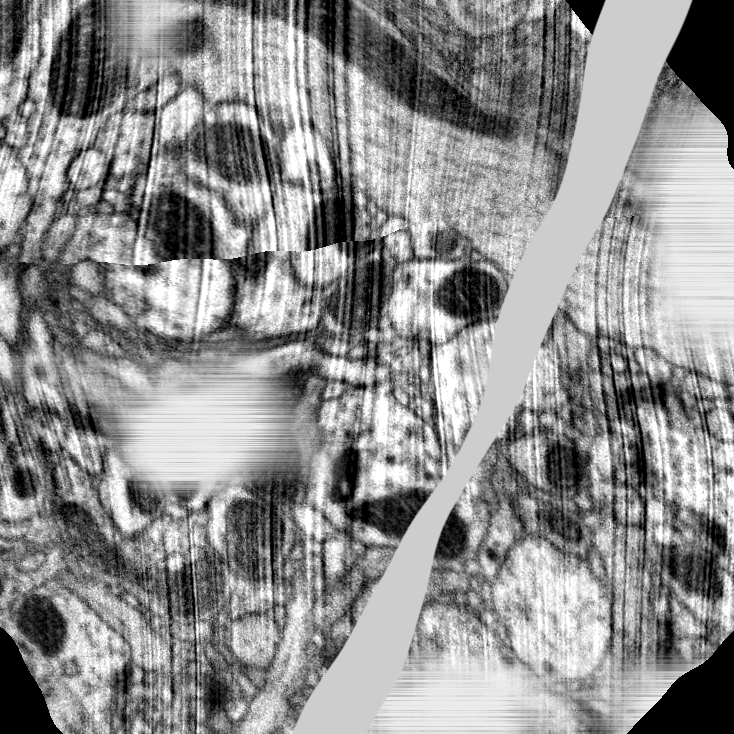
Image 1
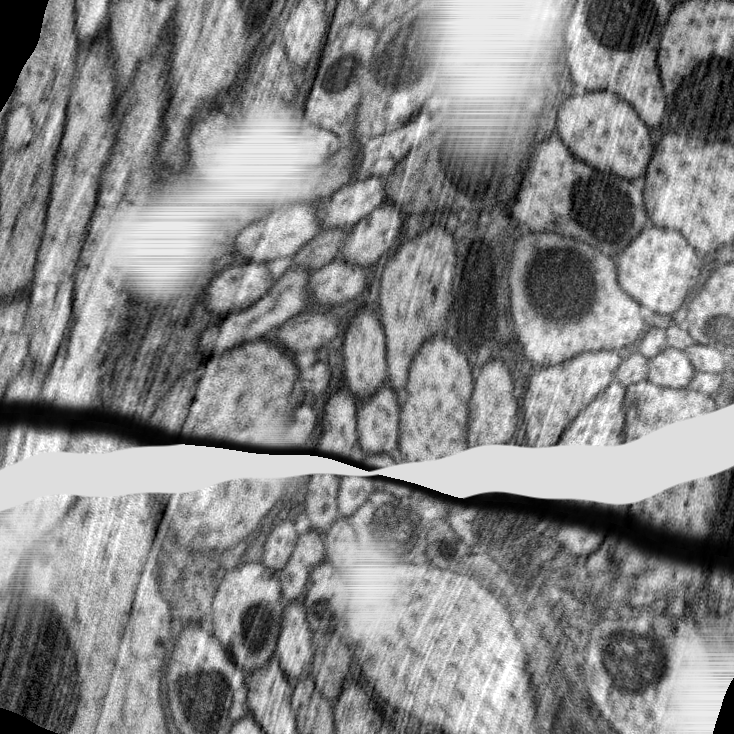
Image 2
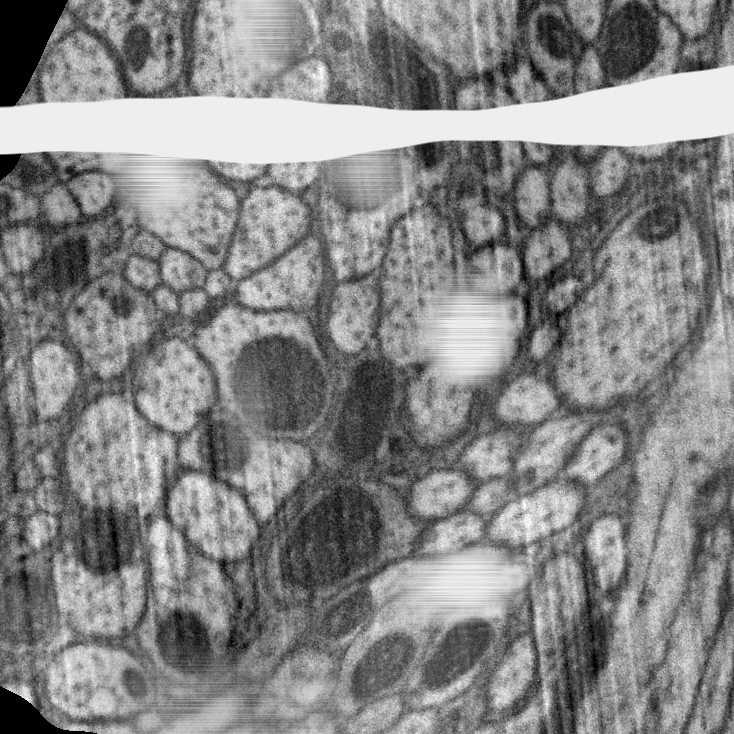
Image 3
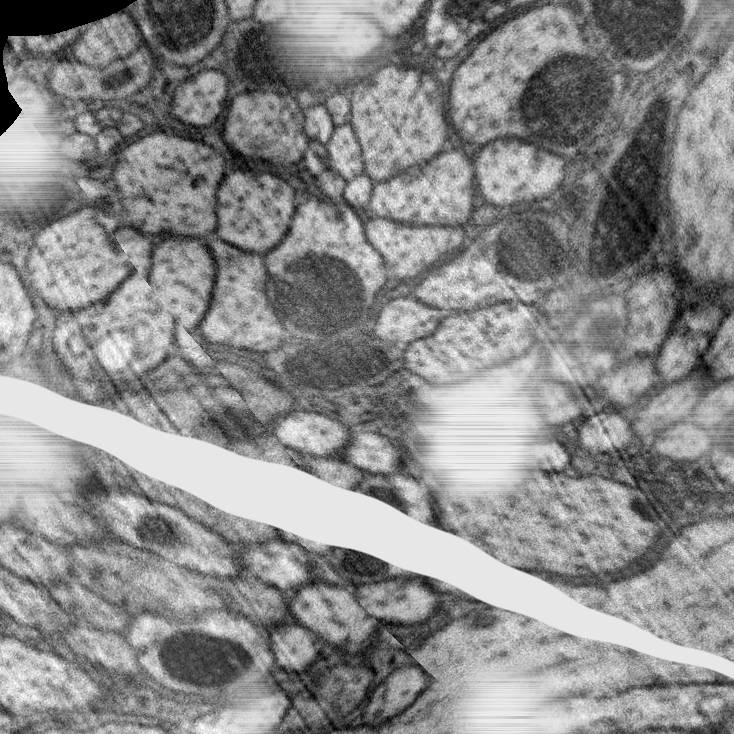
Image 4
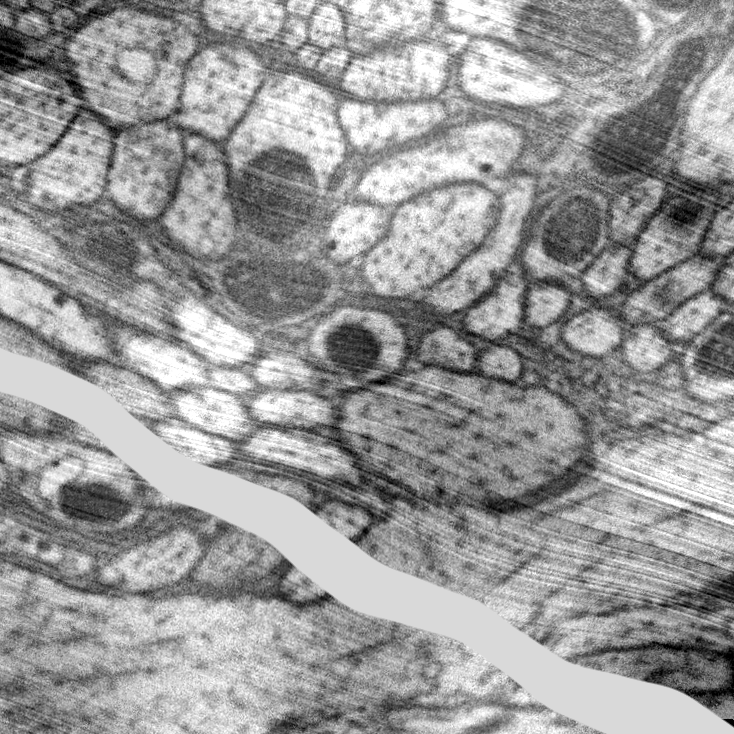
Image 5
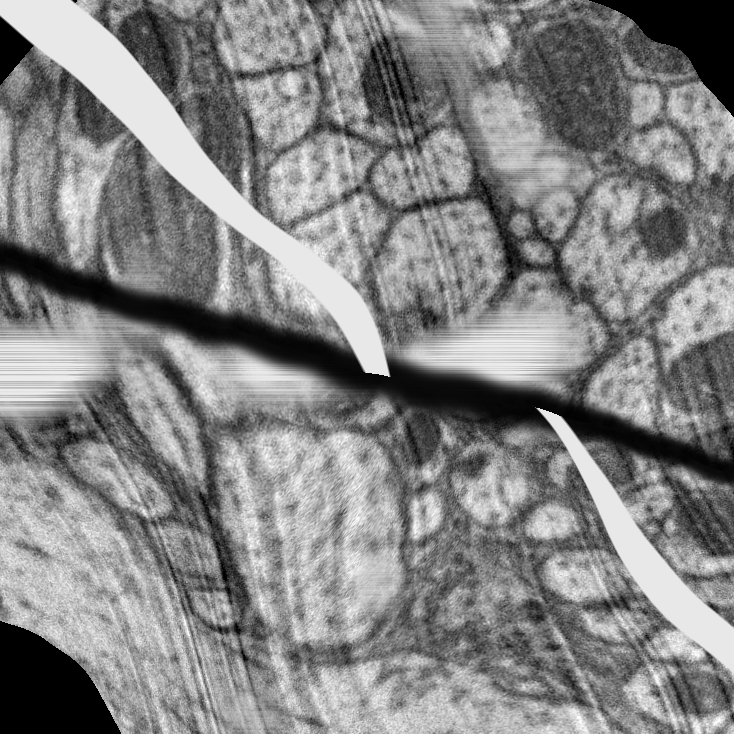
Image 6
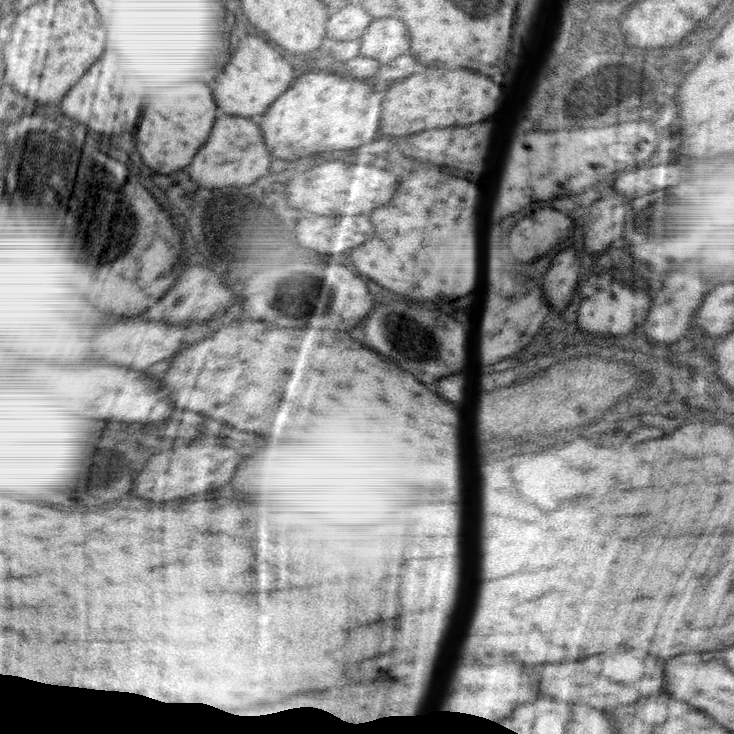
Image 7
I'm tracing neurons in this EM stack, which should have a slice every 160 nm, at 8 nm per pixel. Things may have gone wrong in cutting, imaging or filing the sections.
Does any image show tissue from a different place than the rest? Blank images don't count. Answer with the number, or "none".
1

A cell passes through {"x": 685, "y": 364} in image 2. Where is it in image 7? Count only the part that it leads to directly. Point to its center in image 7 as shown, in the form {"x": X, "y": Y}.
{"x": 384, "y": 39}

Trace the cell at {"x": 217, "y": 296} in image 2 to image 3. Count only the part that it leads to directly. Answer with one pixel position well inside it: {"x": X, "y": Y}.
{"x": 605, "y": 447}

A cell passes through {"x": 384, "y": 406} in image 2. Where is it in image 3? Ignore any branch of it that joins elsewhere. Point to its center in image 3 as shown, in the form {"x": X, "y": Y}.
{"x": 493, "y": 270}

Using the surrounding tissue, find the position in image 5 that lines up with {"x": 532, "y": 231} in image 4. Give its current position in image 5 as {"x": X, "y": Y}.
{"x": 508, "y": 128}

